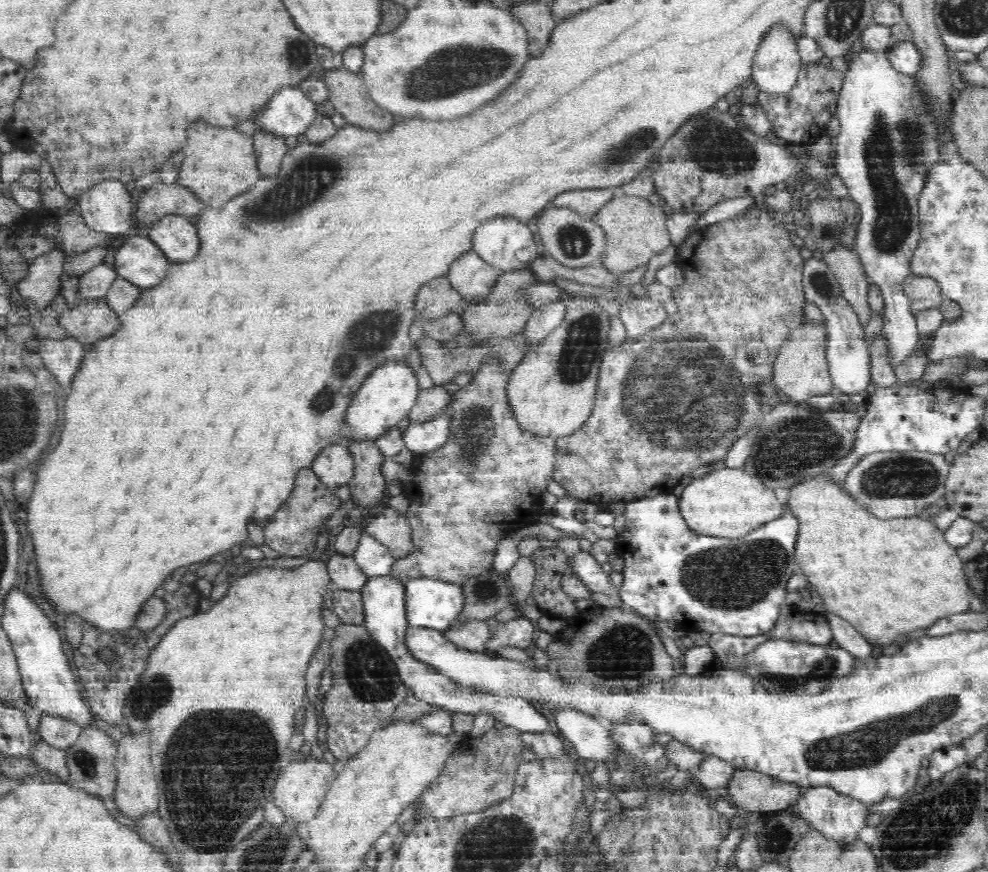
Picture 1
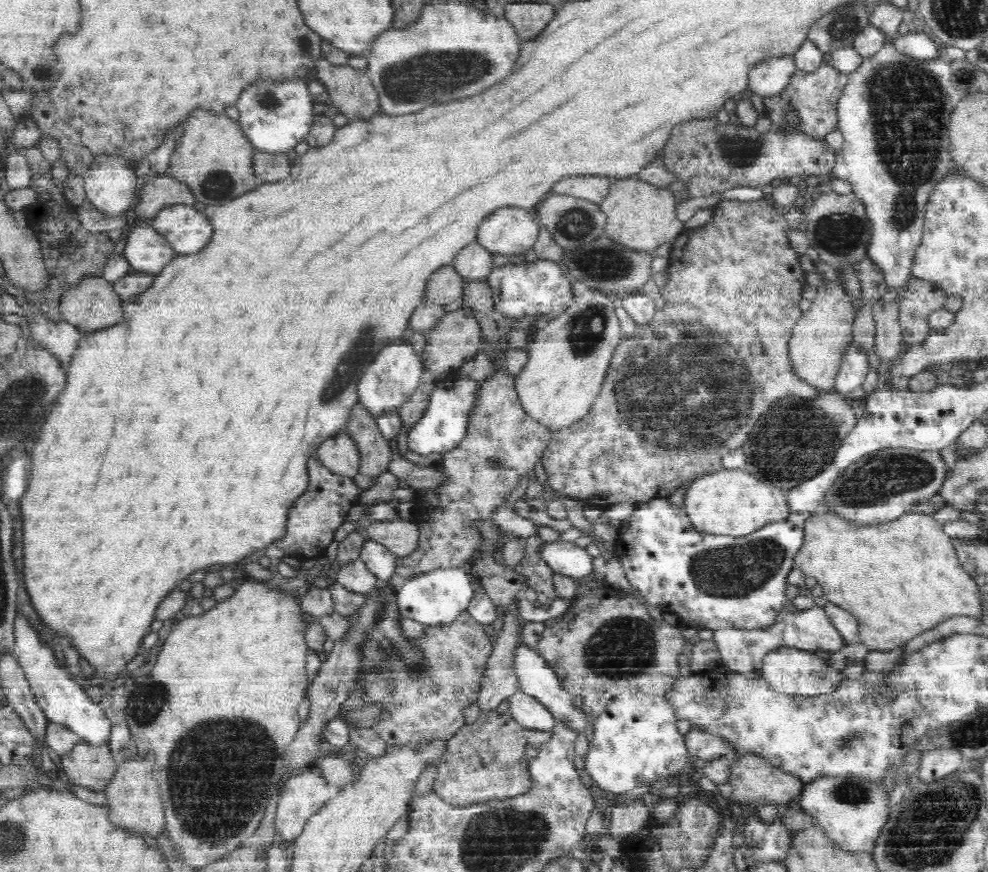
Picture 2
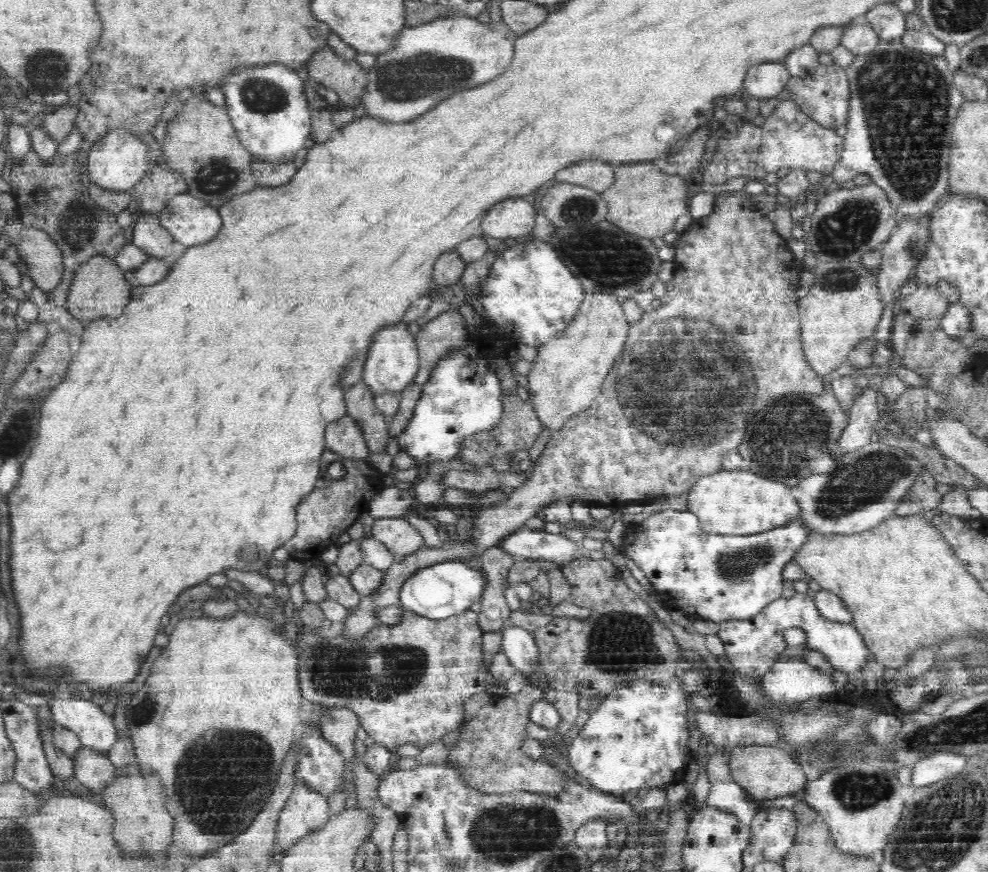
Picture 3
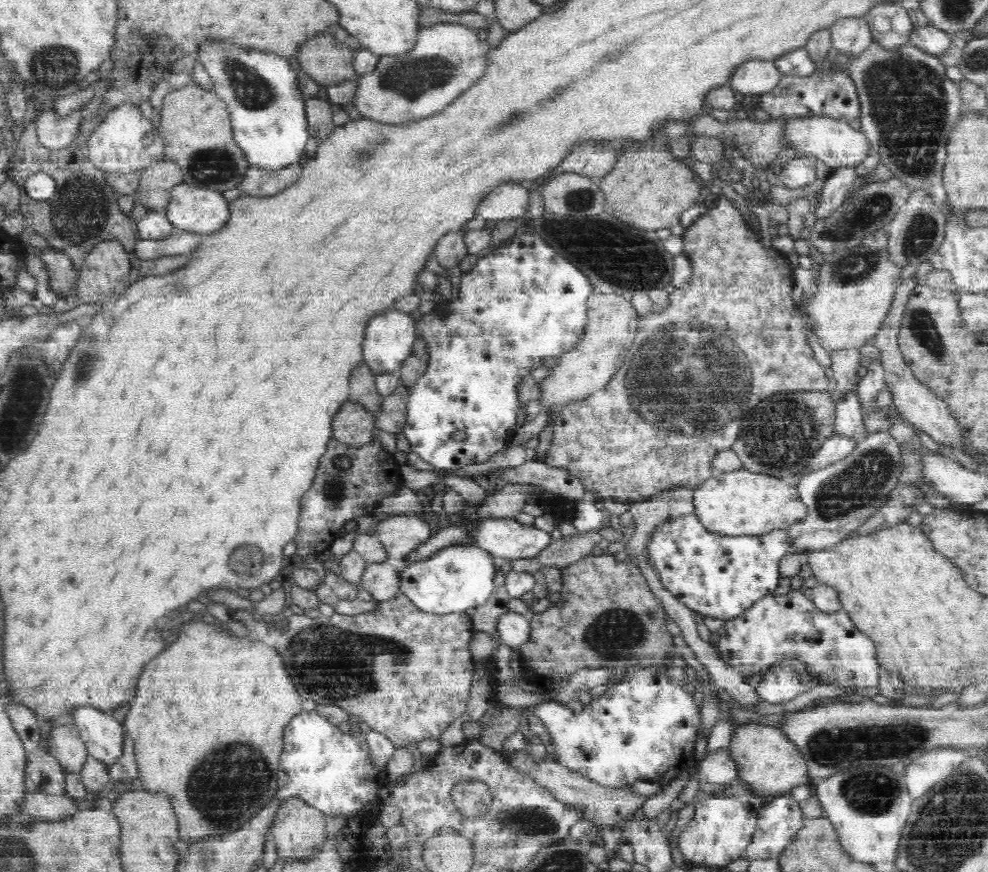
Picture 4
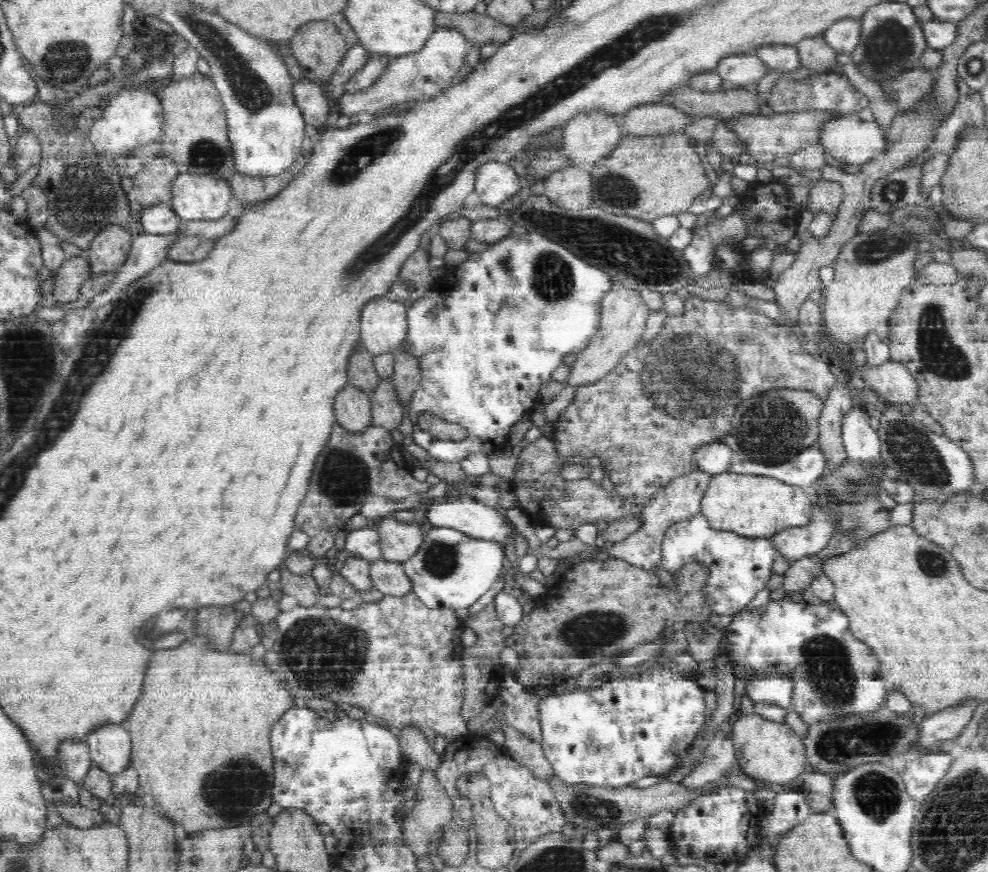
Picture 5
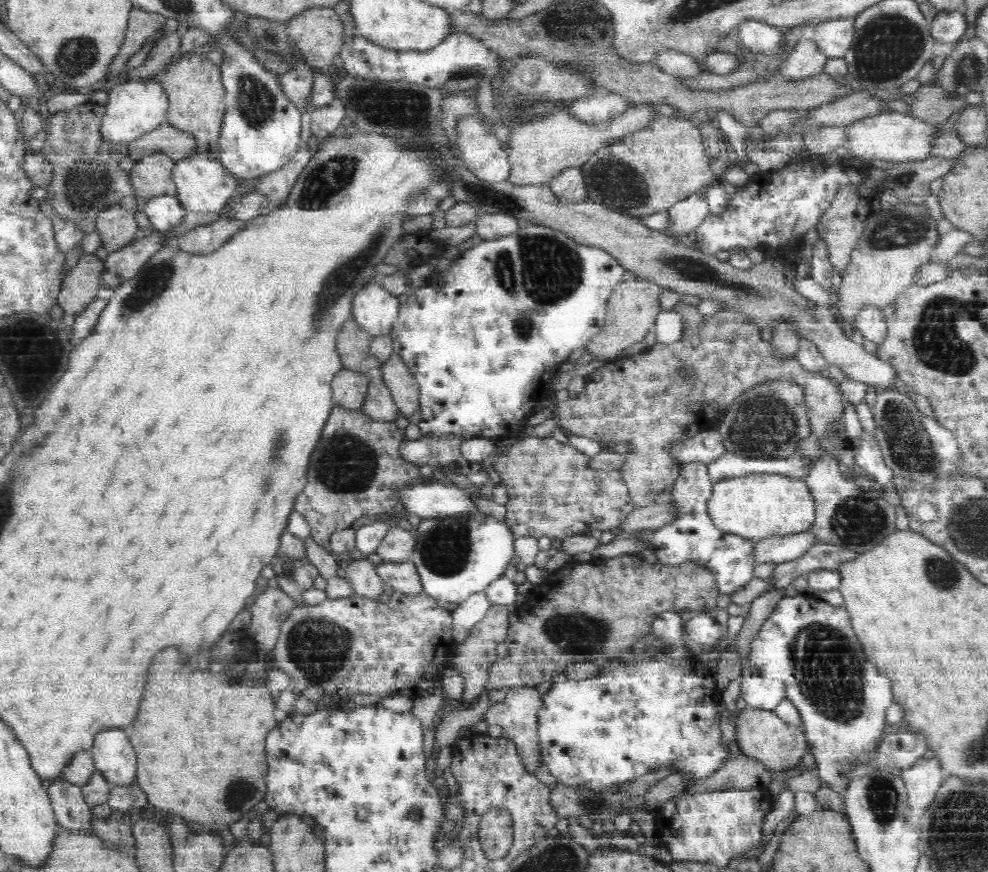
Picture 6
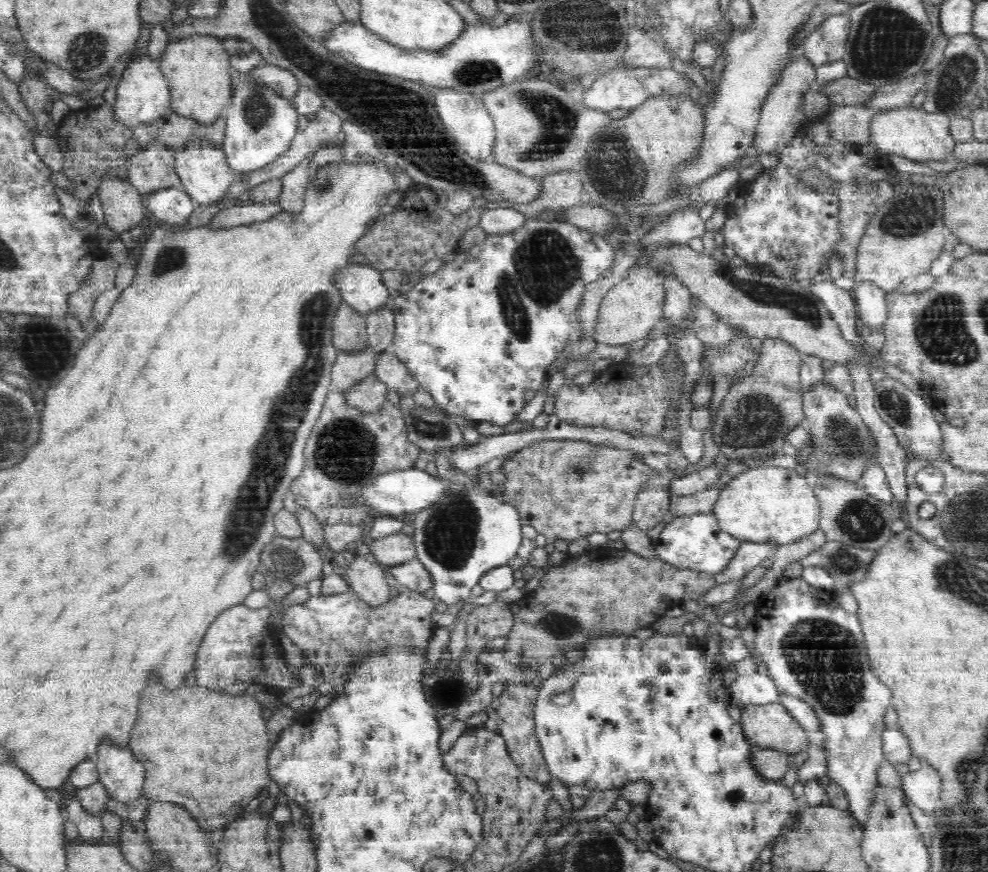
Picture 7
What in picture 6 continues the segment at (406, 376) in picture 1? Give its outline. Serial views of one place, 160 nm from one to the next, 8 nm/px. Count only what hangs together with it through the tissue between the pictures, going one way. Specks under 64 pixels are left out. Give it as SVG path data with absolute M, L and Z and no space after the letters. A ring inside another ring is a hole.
M375 277L354 294L353 318L371 337L384 336L392 332L399 305L397 296L384 289L381 278Z

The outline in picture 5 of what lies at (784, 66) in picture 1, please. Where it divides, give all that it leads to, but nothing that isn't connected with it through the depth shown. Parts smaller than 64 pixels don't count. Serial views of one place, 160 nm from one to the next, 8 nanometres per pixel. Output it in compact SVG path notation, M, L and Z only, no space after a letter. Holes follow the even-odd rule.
M755 54L728 56L716 66L716 72L725 84L733 87L755 87L770 71L769 66Z

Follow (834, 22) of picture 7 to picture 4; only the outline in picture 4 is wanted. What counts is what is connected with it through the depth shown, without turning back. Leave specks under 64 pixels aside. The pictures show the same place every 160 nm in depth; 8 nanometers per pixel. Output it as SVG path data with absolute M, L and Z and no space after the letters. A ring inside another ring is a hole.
M863 17L842 18L829 29L836 52L853 57L865 52L873 44L870 27Z

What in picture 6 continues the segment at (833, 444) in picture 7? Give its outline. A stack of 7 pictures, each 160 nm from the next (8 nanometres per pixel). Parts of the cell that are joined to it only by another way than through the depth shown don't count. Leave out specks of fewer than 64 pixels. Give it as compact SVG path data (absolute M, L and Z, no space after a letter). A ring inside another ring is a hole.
M720 310L717 313L713 313L711 316L704 316L704 324L700 327L686 327L684 330L684 335L682 338L675 343L664 344L656 342L653 346L648 349L636 353L632 356L623 354L617 360L611 360L606 362L605 365L594 369L589 373L586 386L583 389L583 392L580 392L575 397L570 397L566 401L561 402L557 406L557 418L559 418L559 428L570 434L570 436L584 436L584 438L590 438L594 442L613 442L613 444L622 444L622 442L628 442L630 444L630 451L626 453L626 464L620 468L620 473L623 474L624 483L628 486L628 493L631 494L632 503L636 508L644 508L648 506L655 505L655 498L661 494L666 488L671 488L676 482L676 479L679 478L681 468L684 466L678 460L675 460L675 457L670 453L670 446L672 442L678 440L686 440L686 438L694 438L702 432L702 430L712 429L714 424L719 424L721 422L721 416L726 413L729 405L732 404L733 400L736 400L737 396L744 394L746 390L752 389L766 380L785 380L786 382L794 382L799 384L804 389L804 404L806 409L809 410L808 420L810 423L810 428L812 432L817 437L822 436L822 434L828 434L832 432L832 428L836 426L834 420L838 416L842 416L844 412L844 402L842 402L842 393L839 390L838 383L830 378L825 372L808 372L800 366L798 359L794 357L778 357L774 345L770 341L762 339L761 328L750 323L746 319L746 315L734 310Z

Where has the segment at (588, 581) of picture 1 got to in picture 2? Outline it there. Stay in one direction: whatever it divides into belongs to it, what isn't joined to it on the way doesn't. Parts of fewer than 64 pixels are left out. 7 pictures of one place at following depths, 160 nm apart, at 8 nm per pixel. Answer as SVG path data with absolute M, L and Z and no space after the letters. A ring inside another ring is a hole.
M545 542L542 545L542 559L555 573L575 579L588 576L594 568L593 558L586 553L586 549L573 542Z

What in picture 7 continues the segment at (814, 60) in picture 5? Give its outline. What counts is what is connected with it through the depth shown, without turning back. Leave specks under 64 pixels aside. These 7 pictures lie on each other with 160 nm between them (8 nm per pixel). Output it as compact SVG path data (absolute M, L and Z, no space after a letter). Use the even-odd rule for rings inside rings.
M804 57L787 66L780 82L768 93L768 98L763 104L760 126L753 140L753 152L756 155L779 153L792 140L796 129L800 129L802 124L808 120L804 114L802 101L804 94L808 92L808 84L814 80L814 76L815 70Z

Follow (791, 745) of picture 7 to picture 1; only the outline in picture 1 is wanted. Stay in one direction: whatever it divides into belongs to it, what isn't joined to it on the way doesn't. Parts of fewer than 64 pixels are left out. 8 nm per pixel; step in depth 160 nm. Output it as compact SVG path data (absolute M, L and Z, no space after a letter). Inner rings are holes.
M750 768L736 769L730 779L728 787L729 794L735 802L734 806L738 808L743 815L751 811L763 814L786 810L796 804L798 797L803 791L797 784L778 780L774 776L768 776L767 774Z

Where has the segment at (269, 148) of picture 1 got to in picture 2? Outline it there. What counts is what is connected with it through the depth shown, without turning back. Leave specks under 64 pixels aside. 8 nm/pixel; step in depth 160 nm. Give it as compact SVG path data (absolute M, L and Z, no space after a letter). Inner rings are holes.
M255 150L253 171L258 182L273 183L290 174L290 160L287 153L273 153Z

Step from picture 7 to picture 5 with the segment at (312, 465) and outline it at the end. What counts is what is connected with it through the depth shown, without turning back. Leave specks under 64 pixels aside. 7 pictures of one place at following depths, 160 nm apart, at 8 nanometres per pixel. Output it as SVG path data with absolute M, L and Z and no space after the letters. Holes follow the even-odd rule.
M338 423L316 460L309 490L295 514L294 529L310 537L303 552L318 560L325 560L332 554L336 536L345 529L346 522L358 514L362 502L378 494L384 498L402 502L403 499L419 493L426 493L432 487L426 482L418 482L413 477L410 460L390 438L390 430L379 425L368 426L362 434L350 434L351 429Z

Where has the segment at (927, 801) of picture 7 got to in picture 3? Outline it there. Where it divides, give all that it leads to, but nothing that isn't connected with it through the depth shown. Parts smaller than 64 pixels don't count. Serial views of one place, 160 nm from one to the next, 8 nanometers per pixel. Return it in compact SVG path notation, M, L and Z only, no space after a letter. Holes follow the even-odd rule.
M934 752L912 766L911 784L916 788L930 786L938 780L951 777L969 768L968 757L953 752Z

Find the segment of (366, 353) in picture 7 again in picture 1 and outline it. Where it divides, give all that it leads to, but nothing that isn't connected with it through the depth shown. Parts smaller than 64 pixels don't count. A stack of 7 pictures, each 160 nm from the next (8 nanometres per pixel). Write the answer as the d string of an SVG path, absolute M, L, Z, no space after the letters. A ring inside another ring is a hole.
M341 442L324 447L310 468L324 485L342 487L353 478L355 461L346 444Z

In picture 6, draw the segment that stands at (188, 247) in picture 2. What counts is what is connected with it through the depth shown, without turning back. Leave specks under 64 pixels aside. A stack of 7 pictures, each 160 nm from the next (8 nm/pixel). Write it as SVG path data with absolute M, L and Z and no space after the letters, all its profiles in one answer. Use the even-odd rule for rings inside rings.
M193 153L176 161L173 168L173 181L181 205L186 211L192 212L218 212L234 197L238 184L238 178L227 172L221 162L217 162L213 157L203 156L203 153Z

